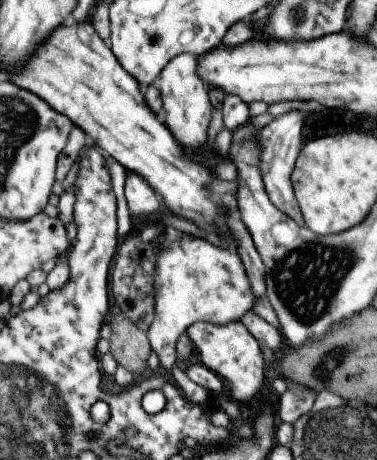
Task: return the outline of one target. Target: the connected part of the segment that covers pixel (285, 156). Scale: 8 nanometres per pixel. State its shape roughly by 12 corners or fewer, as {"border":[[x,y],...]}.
{"border":[[303,113],[258,131],[272,202],[307,225],[292,173],[303,149]]}

